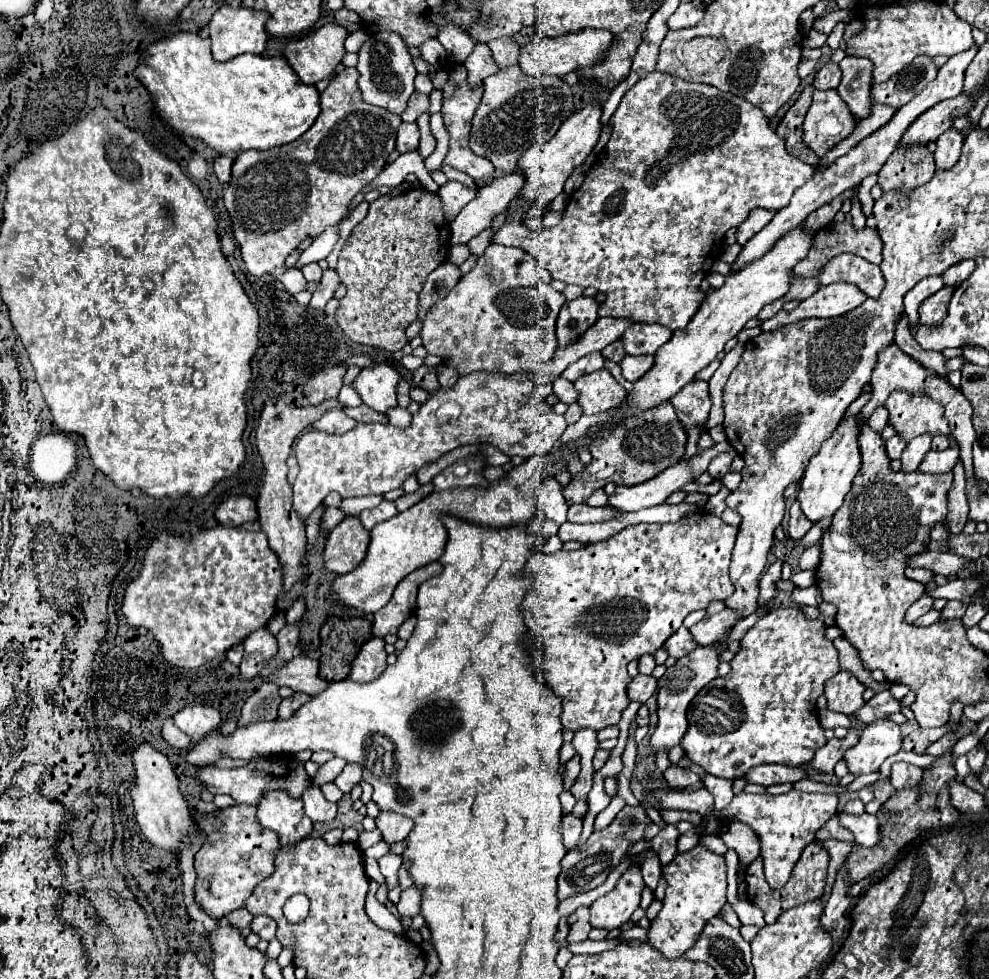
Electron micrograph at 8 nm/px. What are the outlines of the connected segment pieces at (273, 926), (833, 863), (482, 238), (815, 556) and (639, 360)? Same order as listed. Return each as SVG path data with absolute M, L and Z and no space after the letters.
M256 916L250 924L251 931L260 936L261 939L270 941L276 935L277 924L273 919L263 916Z
M823 841L823 845L827 847L830 856L827 885L825 885L825 891L823 891L823 895L821 895L821 901L823 901L823 905L825 905L827 899L829 899L829 895L831 895L831 887L833 887L833 883L835 883L837 869L839 869L841 863L847 859L847 855L849 855L853 843L843 843L843 841Z
M487 229L487 231L483 231L483 233L479 233L477 237L473 237L467 245L469 245L469 249L471 249L471 253L473 255L483 255L483 251L487 249L487 245L491 243L491 237L493 237L493 229Z
M813 545L809 547L807 551L803 551L801 559L799 559L798 568L803 571L803 569L815 569L819 563L819 545Z
M645 355L645 357L625 357L621 361L621 369L623 369L623 377L627 381L639 381L641 375L645 375L655 363L655 357L653 355Z

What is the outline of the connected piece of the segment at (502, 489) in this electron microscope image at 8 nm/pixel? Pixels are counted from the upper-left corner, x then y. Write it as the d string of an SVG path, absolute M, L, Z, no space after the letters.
M534 455L523 465L511 469L507 473L507 479L489 485L489 489L453 489L431 493L411 509L375 525L371 529L371 541L361 565L345 575L337 575L337 579L331 583L333 601L363 615L377 613L389 603L393 589L403 577L441 557L447 541L447 531L441 523L441 513L451 513L461 519L489 527L527 523L535 517L537 511L537 487L541 483L537 473L541 471L542 477L554 477L561 469L565 469L565 463L542 463L539 456Z

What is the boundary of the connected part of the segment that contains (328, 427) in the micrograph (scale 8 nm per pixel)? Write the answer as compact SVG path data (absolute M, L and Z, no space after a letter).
M333 407L333 409L325 411L317 421L313 421L311 427L317 429L317 431L327 431L327 433L343 435L345 431L351 431L351 429L355 427L355 423L357 423L357 421L349 419L349 417L343 413L343 409Z

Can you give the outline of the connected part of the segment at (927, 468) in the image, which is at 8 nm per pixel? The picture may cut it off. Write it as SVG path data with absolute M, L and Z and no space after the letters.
M953 441L945 451L929 451L923 463L919 465L919 471L923 473L947 473L959 463L959 443Z

